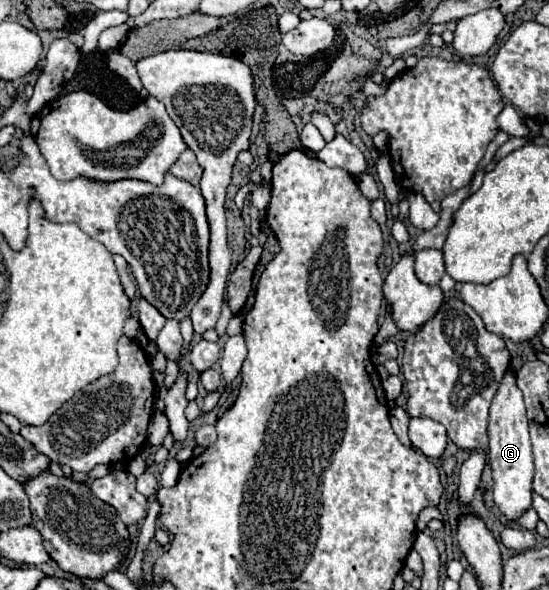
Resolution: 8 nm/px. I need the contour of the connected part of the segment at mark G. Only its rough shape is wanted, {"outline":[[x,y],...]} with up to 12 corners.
{"outline":[[515,369],[489,411],[493,497],[507,519],[531,507],[533,453]]}

